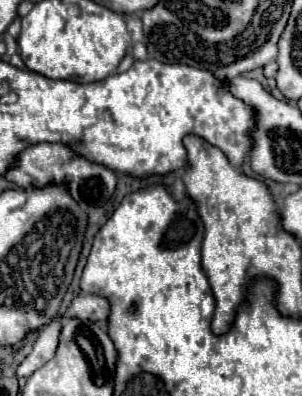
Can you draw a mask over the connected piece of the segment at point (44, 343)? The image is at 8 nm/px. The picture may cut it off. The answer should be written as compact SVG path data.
M54 317L38 335L38 339L34 341L32 351L28 353L28 357L22 361L22 365L18 367L16 375L18 377L30 377L36 369L40 369L44 363L48 363L54 357L54 351L58 349L58 337L62 331L62 317Z

